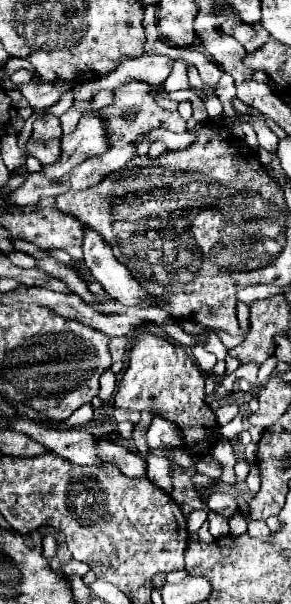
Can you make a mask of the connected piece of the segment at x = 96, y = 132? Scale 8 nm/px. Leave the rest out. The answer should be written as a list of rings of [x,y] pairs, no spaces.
[[[84,114],[76,130],[68,136],[62,136],[60,142],[62,142],[62,158],[58,158],[58,162],[50,166],[42,166],[42,172],[50,180],[58,180],[86,158],[100,156],[110,150],[104,120],[94,114]]]

